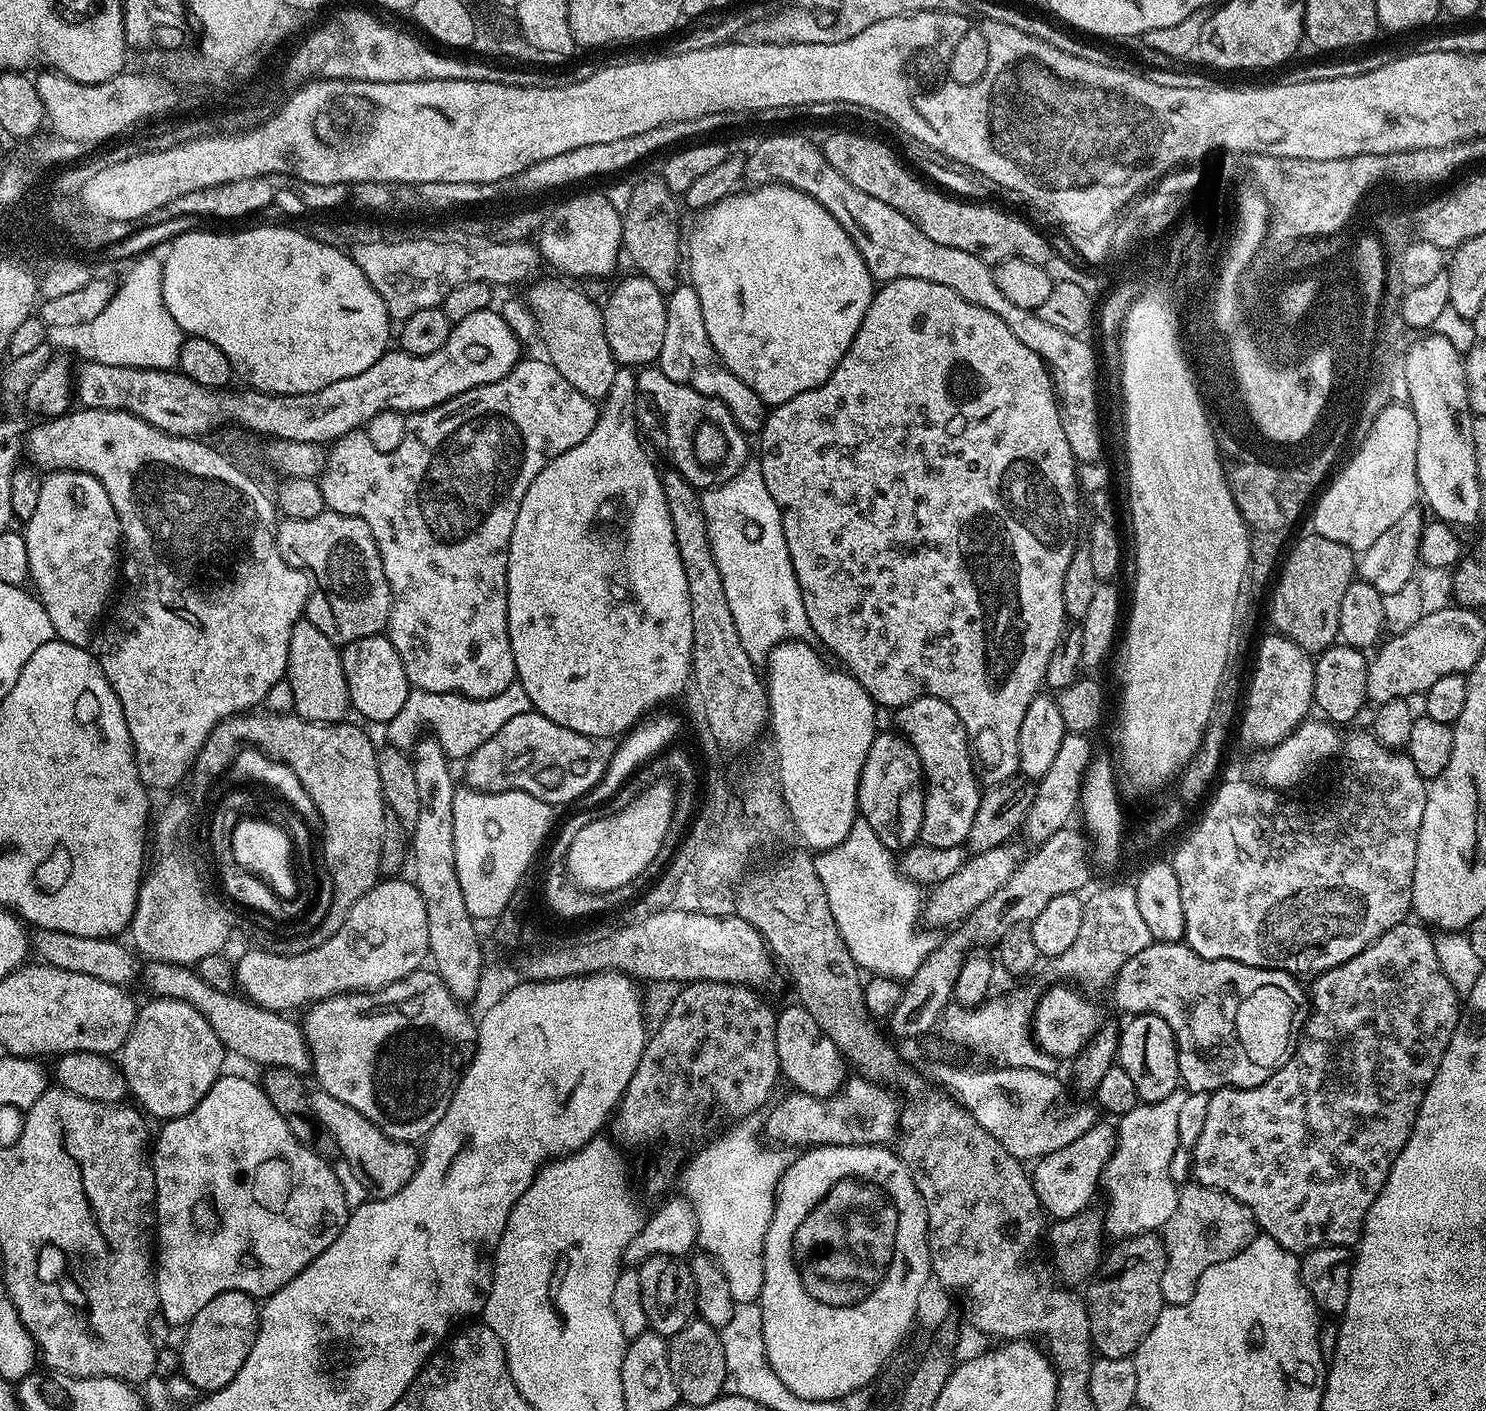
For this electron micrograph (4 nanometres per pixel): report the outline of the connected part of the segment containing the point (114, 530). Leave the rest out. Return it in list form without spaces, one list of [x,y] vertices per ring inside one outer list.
[[[85,472],[47,473],[41,479],[41,493],[38,494],[38,506],[35,507],[34,516],[23,525],[22,535],[26,542],[28,580],[33,584],[31,587],[36,599],[42,602],[46,614],[50,614],[50,626],[54,626],[56,631],[55,639],[79,648],[88,648],[92,640],[91,628],[99,622],[104,607],[105,612],[109,607],[114,596],[112,583],[115,580],[117,583],[118,580],[118,557],[122,552],[122,537],[118,514],[114,514],[114,502],[110,502],[110,494],[106,494],[98,478]]]

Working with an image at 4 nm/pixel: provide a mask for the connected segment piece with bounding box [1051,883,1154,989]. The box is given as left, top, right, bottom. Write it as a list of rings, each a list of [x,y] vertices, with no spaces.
[[[1131,883],[1112,884],[1109,888],[1098,889],[1092,897],[1084,900],[1082,927],[1078,929],[1073,944],[1051,961],[1052,972],[1064,982],[1079,982],[1092,988],[1107,989],[1122,966],[1126,966],[1134,954],[1142,954],[1142,950],[1153,942],[1146,921],[1138,911],[1135,887]]]

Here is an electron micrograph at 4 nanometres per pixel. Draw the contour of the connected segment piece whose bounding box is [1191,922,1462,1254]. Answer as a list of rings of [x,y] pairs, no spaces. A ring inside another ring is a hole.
[[[1405,922],[1386,930],[1386,934],[1382,934],[1370,946],[1354,954],[1354,958],[1319,973],[1311,981],[1313,984],[1312,992],[1310,988],[1308,1019],[1304,1021],[1304,1029],[1300,1031],[1300,1039],[1296,1041],[1296,1049],[1290,1062],[1286,1062],[1282,1070],[1253,1088],[1219,1088],[1209,1095],[1206,1123],[1191,1149],[1195,1183],[1217,1188],[1219,1192],[1230,1194],[1238,1202],[1245,1204],[1256,1219],[1259,1231],[1274,1238],[1278,1246],[1291,1252],[1303,1254],[1322,1246],[1343,1248],[1359,1241],[1366,1214],[1370,1206],[1374,1206],[1374,1198],[1378,1198],[1398,1154],[1402,1154],[1414,1130],[1422,1098],[1442,1062],[1442,1054],[1446,1054],[1446,1046],[1450,1046],[1450,1038],[1460,1020],[1462,1000],[1457,996],[1454,986],[1450,986],[1450,978],[1446,978],[1446,974],[1442,972],[1442,962],[1438,962],[1433,933],[1423,923],[1412,923]]]

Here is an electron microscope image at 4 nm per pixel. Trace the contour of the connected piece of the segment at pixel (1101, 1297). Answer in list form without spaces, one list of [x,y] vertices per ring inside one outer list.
[[[1156,1234],[1129,1236],[1113,1244],[1116,1245],[1107,1249],[1098,1275],[1088,1288],[1088,1325],[1092,1347],[1100,1356],[1129,1358],[1138,1351],[1166,1306],[1162,1298],[1162,1270],[1166,1270],[1168,1255],[1163,1239]]]

